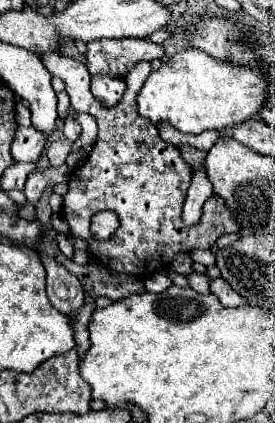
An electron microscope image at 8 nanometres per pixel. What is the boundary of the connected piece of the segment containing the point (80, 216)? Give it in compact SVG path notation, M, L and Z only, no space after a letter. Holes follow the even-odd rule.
M46 54L42 62L50 74L64 80L72 108L76 112L92 114L98 122L98 138L92 152L84 164L72 172L68 194L62 204L62 218L68 222L74 236L88 242L88 252L94 260L112 272L138 276L142 270L146 274L152 268L168 266L178 252L190 252L194 248L208 250L218 236L238 232L238 224L232 220L230 210L218 196L208 198L202 220L196 226L186 228L182 224L180 214L192 170L182 160L180 150L174 144L164 142L156 126L136 114L136 94L144 84L144 78L152 72L150 62L138 62L126 74L126 92L112 108L100 106L100 102L92 96L88 68L80 66L80 62L60 54ZM102 210L114 210L120 218L120 228L110 240L96 242L90 236L90 218Z

